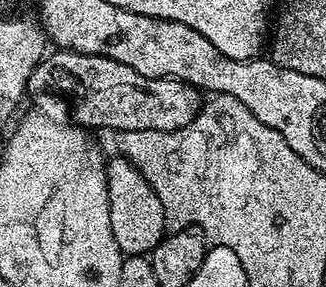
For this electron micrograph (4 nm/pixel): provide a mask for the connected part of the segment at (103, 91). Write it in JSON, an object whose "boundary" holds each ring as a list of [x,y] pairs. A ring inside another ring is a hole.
{"boundary":[[[57,49],[41,60],[31,75],[29,89],[33,91],[49,89],[45,91],[52,91],[54,94],[60,95],[71,110],[72,120],[86,130],[118,129],[119,132],[130,133],[130,135],[152,132],[170,133],[187,127],[187,123],[191,123],[195,119],[195,115],[203,104],[202,90],[196,89],[194,85],[188,85],[186,81],[176,81],[170,77],[139,75],[139,71],[131,71],[131,67],[127,67],[127,63],[119,63],[115,59],[107,59],[103,55],[76,53],[70,49]]]}

